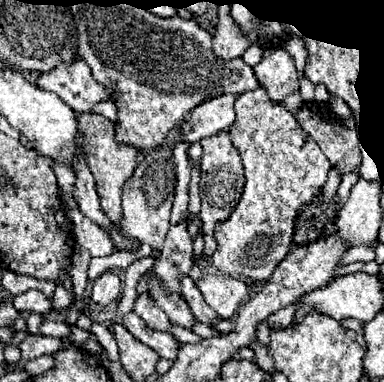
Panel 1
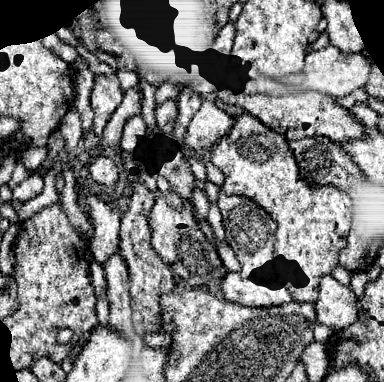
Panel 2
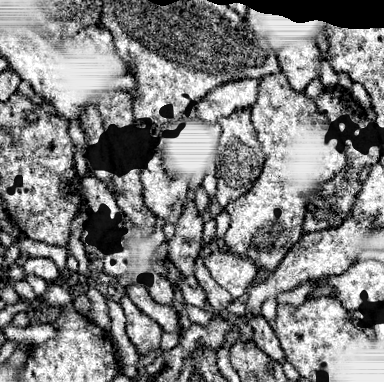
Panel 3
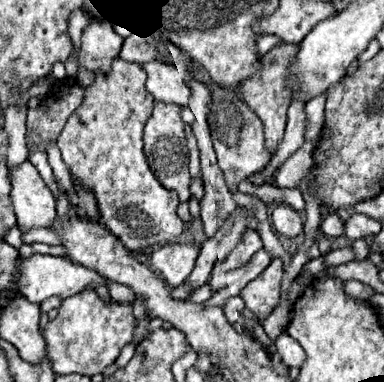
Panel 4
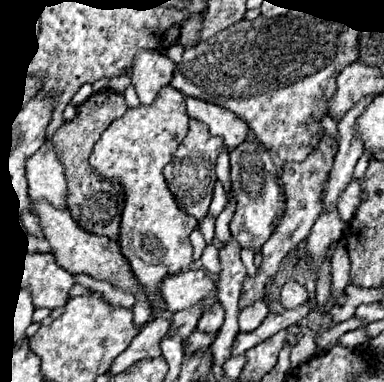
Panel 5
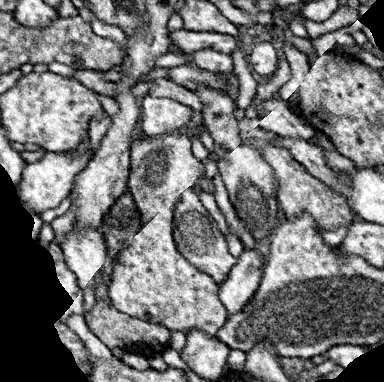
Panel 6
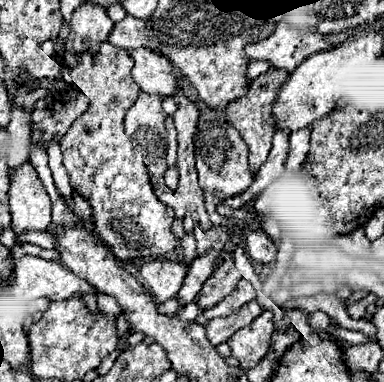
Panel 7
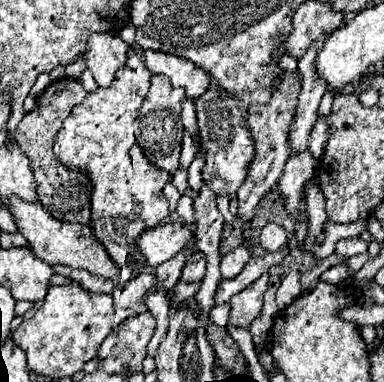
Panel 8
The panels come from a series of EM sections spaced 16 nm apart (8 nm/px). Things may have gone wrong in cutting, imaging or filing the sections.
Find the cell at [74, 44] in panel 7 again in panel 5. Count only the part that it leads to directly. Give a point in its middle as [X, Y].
[152, 72]

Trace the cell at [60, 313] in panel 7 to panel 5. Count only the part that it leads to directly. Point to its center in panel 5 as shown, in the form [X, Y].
[80, 346]

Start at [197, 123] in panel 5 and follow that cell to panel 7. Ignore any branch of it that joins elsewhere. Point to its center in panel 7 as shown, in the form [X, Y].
[146, 137]

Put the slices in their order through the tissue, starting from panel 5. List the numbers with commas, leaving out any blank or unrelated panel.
5, 8, 2, 3, 6, 1, 4, 7

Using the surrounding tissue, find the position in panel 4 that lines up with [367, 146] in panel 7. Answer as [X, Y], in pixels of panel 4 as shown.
[382, 109]

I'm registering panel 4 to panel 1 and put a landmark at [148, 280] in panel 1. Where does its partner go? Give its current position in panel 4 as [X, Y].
[243, 216]

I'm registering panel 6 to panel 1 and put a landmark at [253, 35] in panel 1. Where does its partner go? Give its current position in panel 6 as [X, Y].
[247, 378]

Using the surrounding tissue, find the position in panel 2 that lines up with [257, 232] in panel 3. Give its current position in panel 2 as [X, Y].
[245, 156]

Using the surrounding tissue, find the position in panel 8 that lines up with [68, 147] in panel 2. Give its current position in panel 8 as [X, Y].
[299, 271]

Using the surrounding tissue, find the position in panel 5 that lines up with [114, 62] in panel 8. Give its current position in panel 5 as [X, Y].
[158, 80]

